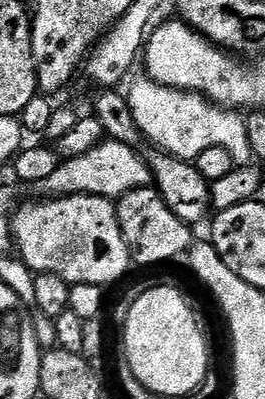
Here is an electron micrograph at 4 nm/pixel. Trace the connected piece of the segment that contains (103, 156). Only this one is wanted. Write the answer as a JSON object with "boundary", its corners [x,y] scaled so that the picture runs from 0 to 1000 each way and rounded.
{"boundary":[[[389,353],[358,373],[313,383],[313,393],[283,393],[230,406],[208,424],[208,434],[192,434],[192,444],[177,444],[177,454],[162,461],[166,476],[185,476],[174,481],[200,494],[370,489],[392,499],[438,504],[487,479],[566,466],[562,419],[543,396],[517,386],[521,381],[506,371],[460,358]]]}

